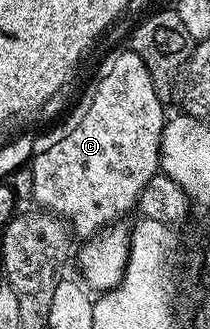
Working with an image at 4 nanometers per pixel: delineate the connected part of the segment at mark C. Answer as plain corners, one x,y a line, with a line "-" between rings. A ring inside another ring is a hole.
130,49
110,52
101,61
100,68
96,71
96,80
85,89
84,96
80,99
80,104
69,113
68,120
57,131
49,133
48,139
52,144
44,148
41,146
31,157
30,166
32,168
32,176
34,177
32,199
35,206
53,215
59,215
61,219
70,224
71,230
77,236
79,236
78,234
81,235
81,240
84,241
99,234
104,228
121,222
125,217
128,217
124,215
130,214
132,210
135,212
140,202
140,194
146,188
146,183
160,171
160,142
162,141
162,133
164,132
164,124
166,122
164,103
160,100
160,95
161,92
154,85
154,81
150,77
150,69
146,69
146,64
142,62
142,57
138,57
138,53
134,53

